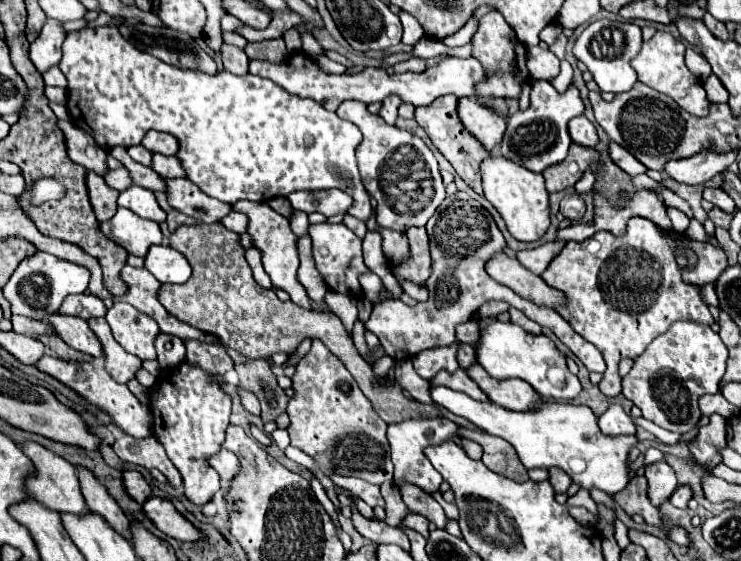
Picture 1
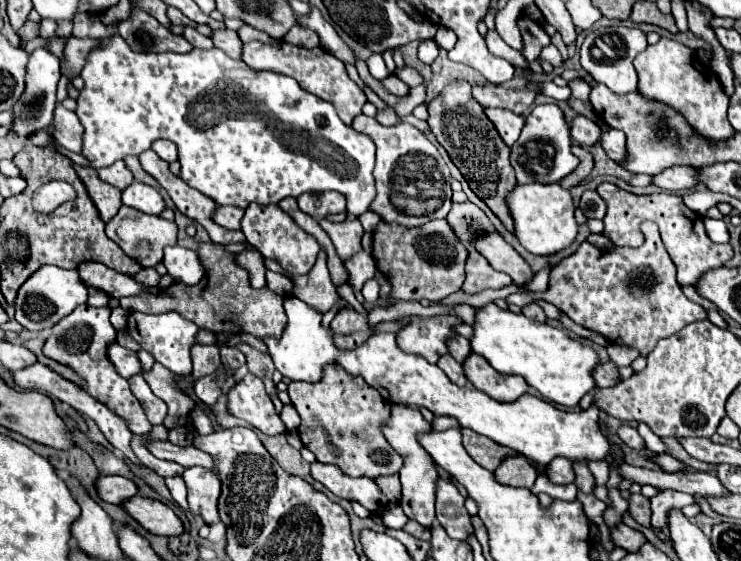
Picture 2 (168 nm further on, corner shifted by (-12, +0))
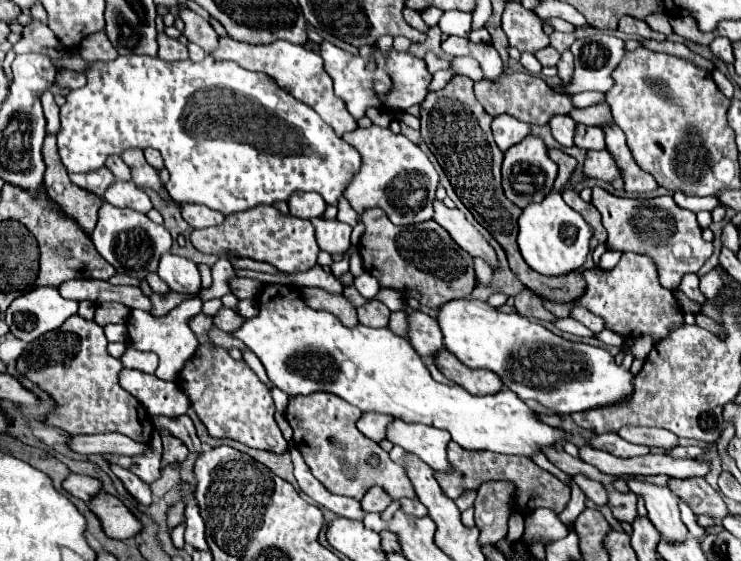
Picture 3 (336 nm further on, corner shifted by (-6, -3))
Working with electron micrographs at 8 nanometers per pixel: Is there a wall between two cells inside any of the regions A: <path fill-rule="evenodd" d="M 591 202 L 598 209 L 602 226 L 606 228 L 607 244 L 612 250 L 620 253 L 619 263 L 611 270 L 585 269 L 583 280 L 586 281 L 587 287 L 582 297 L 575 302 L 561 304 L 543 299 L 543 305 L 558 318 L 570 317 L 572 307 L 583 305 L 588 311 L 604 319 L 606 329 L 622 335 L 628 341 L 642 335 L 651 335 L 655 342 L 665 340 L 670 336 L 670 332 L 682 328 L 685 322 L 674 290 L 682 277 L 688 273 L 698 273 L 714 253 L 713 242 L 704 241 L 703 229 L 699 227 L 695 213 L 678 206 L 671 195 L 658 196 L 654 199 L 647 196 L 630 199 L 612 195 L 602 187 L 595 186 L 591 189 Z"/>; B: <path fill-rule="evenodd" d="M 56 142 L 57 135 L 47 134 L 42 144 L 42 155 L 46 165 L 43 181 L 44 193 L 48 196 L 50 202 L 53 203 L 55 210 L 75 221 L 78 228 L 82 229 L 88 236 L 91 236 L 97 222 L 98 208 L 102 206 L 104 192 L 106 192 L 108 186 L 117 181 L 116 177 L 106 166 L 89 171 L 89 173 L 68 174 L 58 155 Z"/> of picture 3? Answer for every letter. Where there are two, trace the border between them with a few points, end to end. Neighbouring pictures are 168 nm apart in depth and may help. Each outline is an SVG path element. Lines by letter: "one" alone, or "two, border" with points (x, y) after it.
A: two, border (620, 253), (626, 251), (644, 253), (653, 262), (658, 281), (673, 291)
B: two, border (69, 174), (68, 177), (72, 182), (102, 198)

